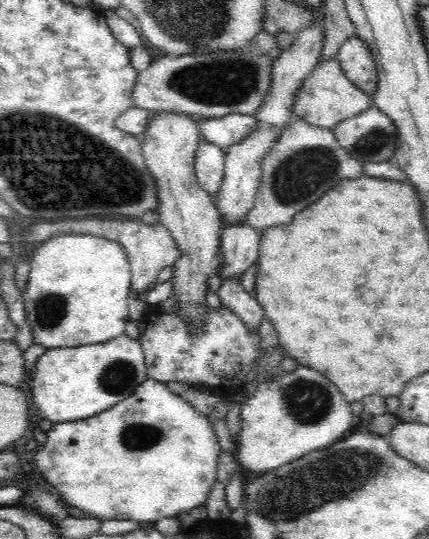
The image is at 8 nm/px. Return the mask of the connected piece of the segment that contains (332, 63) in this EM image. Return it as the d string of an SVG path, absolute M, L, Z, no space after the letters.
M337 59L319 63L295 94L297 98L291 109L291 117L324 130L332 130L337 123L362 114L372 105L372 97L348 80Z

